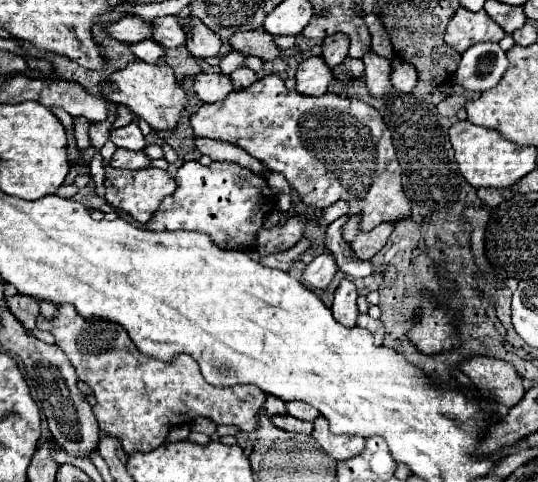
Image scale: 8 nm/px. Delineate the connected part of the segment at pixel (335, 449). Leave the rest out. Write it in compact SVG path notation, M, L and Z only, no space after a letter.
M322 415L314 419L312 437L322 445L322 449L328 455L332 455L338 461L356 457L364 449L364 439L362 437L350 437L350 435L338 435L336 437L336 435L332 435L328 425L326 425L326 419Z

